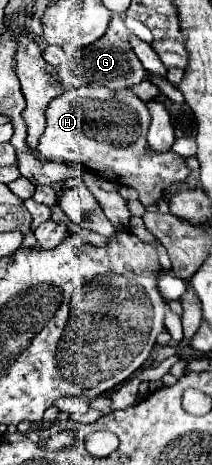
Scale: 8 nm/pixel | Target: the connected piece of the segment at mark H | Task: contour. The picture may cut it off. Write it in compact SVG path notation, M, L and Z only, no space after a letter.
M76 88L54 98L46 108L46 130L36 144L36 152L50 158L62 158L84 164L92 174L112 180L118 186L130 186L140 192L144 206L154 206L164 192L190 174L186 160L176 152L154 152L148 142L150 114L146 104L132 90L106 92L106 100L96 88Z

